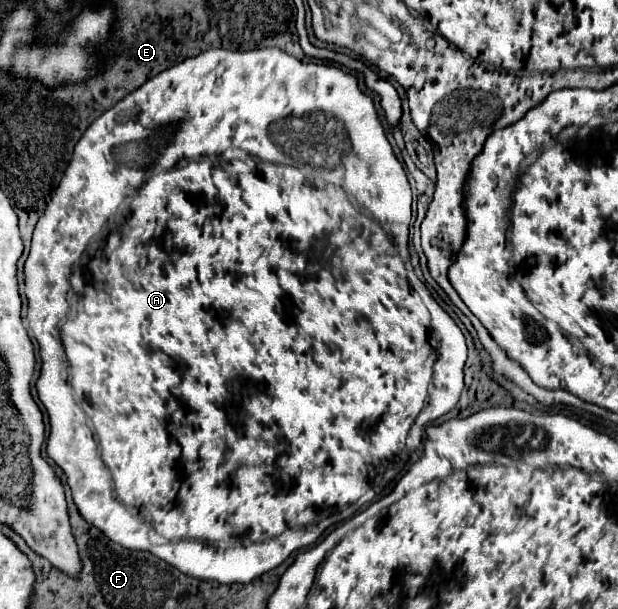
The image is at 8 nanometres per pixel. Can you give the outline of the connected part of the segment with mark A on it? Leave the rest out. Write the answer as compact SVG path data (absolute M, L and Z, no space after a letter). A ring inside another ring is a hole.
M266 47L266 49L252 49L252 51L226 51L226 49L210 49L210 51L206 51L206 53L200 53L200 55L198 55L198 57L190 57L190 59L186 59L186 61L182 61L182 63L178 63L178 65L174 65L174 67L170 67L170 69L166 69L166 71L162 71L162 73L158 73L158 77L152 77L152 79L150 79L150 81L146 81L146 83L144 83L144 85L142 85L142 87L138 87L138 89L136 89L136 91L134 91L134 93L130 93L130 95L126 95L126 97L124 97L124 99L122 99L122 101L120 101L120 103L118 103L118 105L114 105L114 107L112 107L112 109L108 109L108 111L106 111L106 113L104 113L104 115L102 115L102 117L98 117L98 119L96 119L96 121L94 121L94 125L90 125L90 129L86 129L86 133L84 133L84 135L82 135L82 137L80 137L80 141L78 141L78 145L76 145L76 149L74 149L74 155L72 155L72 161L70 161L70 165L68 165L68 167L66 167L66 173L64 173L64 177L62 177L62 181L60 181L60 185L58 185L58 189L56 189L56 193L54 193L54 195L52 195L52 199L50 199L50 203L48 203L48 207L46 207L46 211L44 211L44 213L42 213L42 217L40 217L40 219L38 219L38 225L36 225L36 229L34 229L34 237L32 237L32 249L30 249L30 255L28 255L28 259L26 259L26 263L24 263L24 275L26 275L26 299L28 299L28 311L26 311L26 321L28 321L28 329L32 329L32 335L34 335L34 339L36 339L36 341L38 341L38 347L40 347L40 359L42 359L42 369L40 369L40 377L38 377L38 381L36 381L36 391L38 391L38 397L40 397L40 401L42 401L42 405L44 405L44 407L46 407L46 411L48 411L48 417L50 417L50 437L48 437L48 447L46 447L46 453L48 453L48 457L50 457L50 459L54 459L54 461L56 461L56 463L58 463L58 465L60 465L60 467L62 467L62 471L64 471L64 473L66 473L66 479L68 479L68 485L70 485L70 489L72 489L72 499L74 499L74 503L76 503L76 507L78 507L78 511L80 511L80 515L82 515L82 517L84 517L84 519L86 519L86 521L88 521L88 523L90 523L90 525L94 525L94 527L98 527L98 529L100 529L100 531L102 531L102 533L104 533L104 535L106 535L106 537L108 537L108 539L112 539L112 541L116 541L116 543L118 543L118 545L122 545L122 547L132 547L132 549L134 549L134 551L150 551L150 553L154 553L154 555L156 555L156 557L160 557L160 559L164 559L164 561L168 561L168 563L170 563L170 565L172 565L172 567L176 567L176 569L178 569L178 571L182 571L182 573L184 573L184 575L190 575L190 577L196 577L196 579L204 579L204 581L218 581L218 583L224 583L224 585L230 585L230 583L250 583L250 581L252 581L252 579L254 579L254 577L260 577L260 575L262 575L262 573L266 573L266 571L270 571L270 569L274 569L274 567L278 567L278 565L280 565L280 563L282 563L282 561L286 561L286 559L288 559L288 555L290 555L290 553L292 553L292 551L298 551L298 549L302 549L302 547L308 547L308 545L312 545L312 543L314 543L314 541L316 541L316 539L318 539L318 537L320 537L320 535L322 535L322 533L324 533L324 531L326 531L326 529L322 529L322 525L320 525L320 523L324 523L324 521L322 521L322 519L324 519L324 517L328 517L328 515L332 515L332 513L338 513L338 511L342 511L342 509L344 509L344 507L348 507L348 505L350 505L350 507L348 507L348 509L344 509L344 511L342 511L342 521L346 521L346 519L350 519L350 517L352 517L352 515L356 515L356 513L358 513L358 511L360 511L360 509L362 509L362 507L364 507L364 505L366 505L366 503L370 503L370 501L372 501L372 499L374 499L374 497L378 497L378 495L382 495L382 491L384 491L384 489L386 489L386 487L388 487L388 485L390 485L390 483L392 483L392 481L394 481L394 479L396 479L396 475L399 475L399 473L400 473L400 472L401 472L401 471L402 471L402 470L403 470L403 468L404 468L404 467L405 467L405 465L406 465L406 463L407 463L407 462L404 462L404 461L408 461L408 460L409 460L409 458L410 458L410 454L409 454L409 453L411 453L411 452L413 452L413 451L415 451L415 450L416 450L416 449L418 449L418 448L419 448L419 447L420 447L420 446L421 446L421 445L422 445L422 441L423 441L423 437L424 437L424 433L425 433L425 430L424 430L424 429L425 429L425 428L426 428L426 426L427 426L427 425L429 425L429 424L430 424L430 421L436 421L436 419L438 419L438 417L442 417L442 415L444 415L444 413L448 413L448 411L452 411L452 409L454 409L454 407L456 407L456 403L458 403L458 399L460 399L460 393L462 393L462 389L464 389L464 363L466 363L466 355L468 355L468 349L466 349L466 341L464 341L464 335L462 335L462 331L460 331L460 329L458 329L458 325L456 325L456 323L454 323L454 319L452 319L452 317L450 317L450 315L448 315L448 313L446 313L446 311L444 311L444 309L442 309L442 307L440 307L440 305L438 305L438 303L436 303L436 301L434 301L434 299L432 299L432 295L430 295L430 293L428 293L428 289L426 289L426 287L425 287L425 285L424 285L424 284L423 284L423 283L422 283L422 282L421 282L421 281L420 281L420 280L419 280L419 279L418 279L418 278L417 278L417 276L416 276L416 275L415 275L415 272L414 272L414 269L413 269L413 267L412 267L412 265L411 265L411 261L410 261L410 252L409 252L409 245L410 245L410 238L409 238L409 227L410 227L410 223L411 223L411 219L412 219L412 209L411 209L411 205L412 205L412 191L411 191L411 187L410 187L410 184L409 184L409 181L408 181L408 179L407 179L407 176L406 176L406 174L405 174L405 173L406 173L406 171L405 171L405 170L404 170L404 167L403 167L403 164L401 164L401 163L400 163L400 161L398 161L398 159L396 159L396 157L394 157L394 151L392 151L392 145L390 145L390 143L388 143L388 139L386 139L386 133L384 133L384 127L382 127L382 123L380 123L380 119L378 119L378 113L376 113L376 109L374 109L374 103L372 103L372 99L370 99L370 97L368 97L368 95L364 95L364 93L362 93L362 91L360 91L360 89L358 89L358 81L356 81L356 77L355 77L355 76L354 76L354 75L352 75L352 74L350 74L350 73L347 73L347 72L345 72L345 71L342 71L342 69L338 69L338 67L330 67L330 65L320 65L320 63L302 63L302 61L298 61L298 59L296 59L296 57L292 57L292 55L288 55L288 53L284 53L284 51L280 51L280 49L276 49L276 47ZM210 133L218 133L218 139L212 139L212 141L210 141ZM230 147L238 147L238 149L244 149L244 151L246 151L246 153L248 153L248 155L256 155L256 157L248 157L248 159L232 159L232 161L228 161L228 159L222 159L222 157L208 157L208 155L220 155L220 153L224 153L224 151L226 151L226 149L230 149ZM110 221L116 221L116 224L118 224L118 225L122 225L122 224L121 224L121 223L124 223L124 225L122 225L122 227L120 227L120 229L118 229L118 231L112 231L112 233L108 233L108 235L104 235L104 229L106 229L106 225L108 225L108 223L110 223ZM102 235L104 235L104 241L100 241L100 245L102 245L102 249L100 249L100 257L98 257L98 263L96 263L96 265L98 265L98 267L96 267L96 269L94 269L94 273L90 273L90 277L86 277L86 281L74 281L74 273L76 273L76 271L78 271L78 269L80 269L80 263L82 263L82 262L81 262L81 261L82 261L82 259L83 259L83 258L84 258L84 257L85 257L85 256L84 256L84 255L83 255L83 253L84 253L84 252L85 252L85 251L86 251L86 245L88 245L88 244L89 244L89 242L91 242L91 241L94 241L94 239L96 239L96 237L102 237Z

